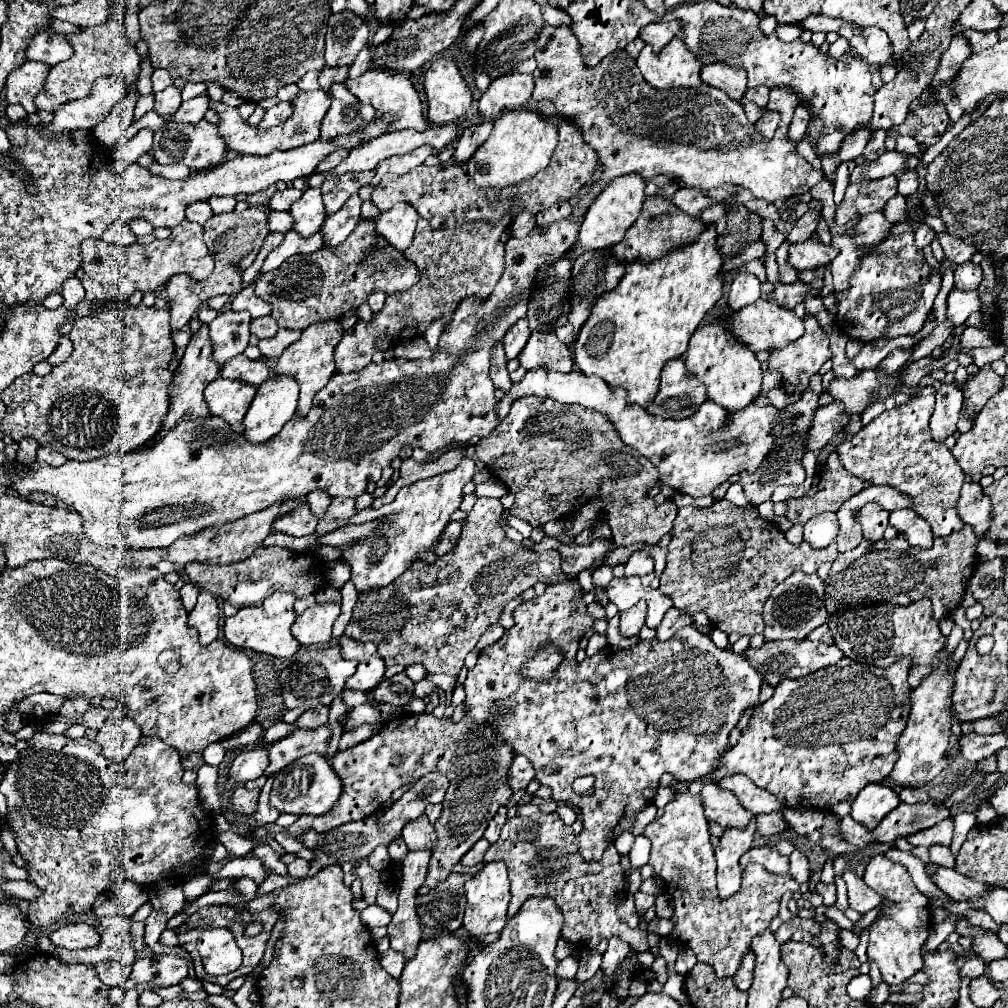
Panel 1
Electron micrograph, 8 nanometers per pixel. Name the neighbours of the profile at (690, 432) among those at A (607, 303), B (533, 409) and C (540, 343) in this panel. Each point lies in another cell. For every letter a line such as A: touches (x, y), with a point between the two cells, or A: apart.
A: touches (610, 387)
B: touches (597, 411)
C: touches (550, 370)

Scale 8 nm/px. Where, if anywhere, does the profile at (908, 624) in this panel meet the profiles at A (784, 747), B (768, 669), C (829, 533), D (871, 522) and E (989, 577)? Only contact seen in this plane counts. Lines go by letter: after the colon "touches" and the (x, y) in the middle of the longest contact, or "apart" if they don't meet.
A: touches (886, 667)
B: touches (840, 649)
C: apart
D: apart
E: apart

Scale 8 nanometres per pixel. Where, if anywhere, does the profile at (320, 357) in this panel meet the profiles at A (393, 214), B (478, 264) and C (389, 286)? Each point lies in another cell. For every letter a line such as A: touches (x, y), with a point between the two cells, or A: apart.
A: apart
B: touches (334, 351)
C: touches (320, 320)

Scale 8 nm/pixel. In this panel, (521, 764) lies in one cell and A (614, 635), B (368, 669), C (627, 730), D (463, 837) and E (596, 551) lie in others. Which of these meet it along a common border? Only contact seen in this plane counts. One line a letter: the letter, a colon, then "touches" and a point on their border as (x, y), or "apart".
A: apart
B: apart
C: touches (529, 761)
D: touches (506, 775)
E: apart

